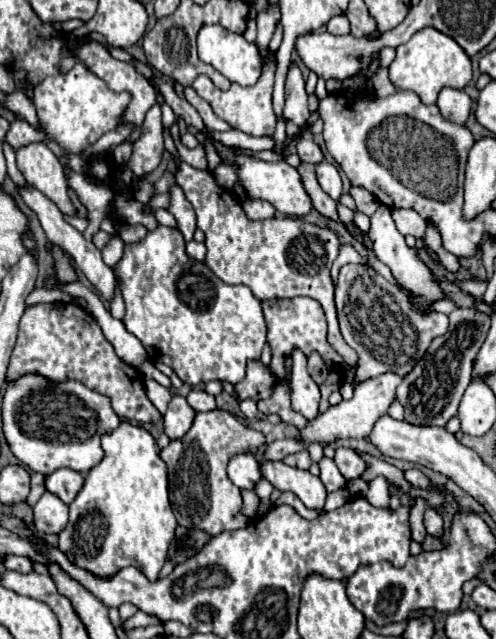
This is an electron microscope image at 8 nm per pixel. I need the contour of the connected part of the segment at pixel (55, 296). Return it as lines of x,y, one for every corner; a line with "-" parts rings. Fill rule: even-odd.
36,288
36,292
32,292
32,296
28,296
28,304
26,308
30,308
32,304
46,304
46,302
70,302
72,296
60,292
60,290
48,290
48,288

